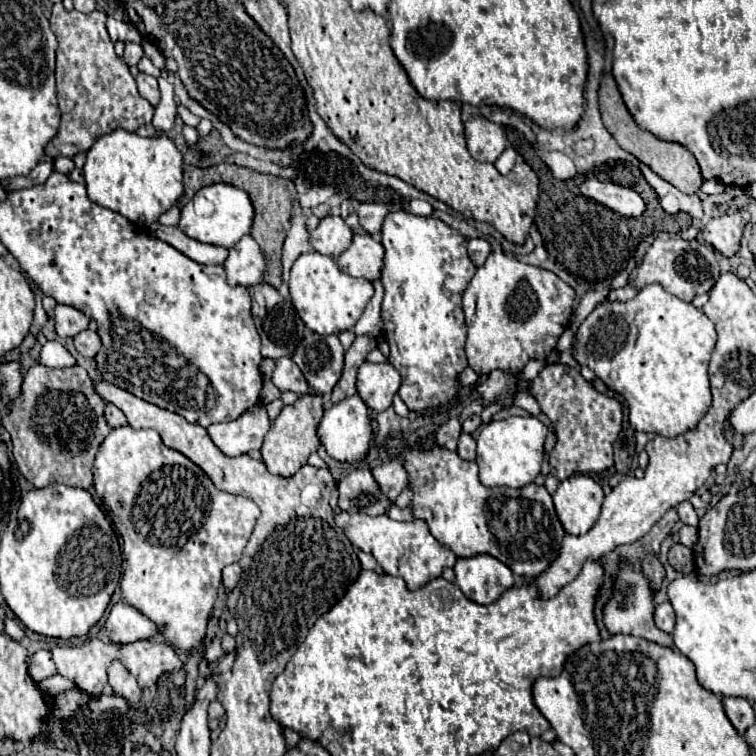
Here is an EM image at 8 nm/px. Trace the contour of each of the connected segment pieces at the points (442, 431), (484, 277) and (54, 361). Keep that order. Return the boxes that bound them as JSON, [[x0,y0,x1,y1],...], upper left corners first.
[[437,419,461,451],[463,251,575,375],[39,341,75,367]]

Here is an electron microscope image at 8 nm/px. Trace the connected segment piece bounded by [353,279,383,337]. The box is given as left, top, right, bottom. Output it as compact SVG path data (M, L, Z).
M377 279L375 283L375 295L369 301L365 313L361 315L361 319L357 321L357 325L353 327L353 331L357 335L373 335L379 337L383 331L383 321L381 321L381 297L383 297L383 285L381 279Z

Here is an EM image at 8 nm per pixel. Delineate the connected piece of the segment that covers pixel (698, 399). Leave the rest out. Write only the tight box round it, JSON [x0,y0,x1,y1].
[575,283,715,437]

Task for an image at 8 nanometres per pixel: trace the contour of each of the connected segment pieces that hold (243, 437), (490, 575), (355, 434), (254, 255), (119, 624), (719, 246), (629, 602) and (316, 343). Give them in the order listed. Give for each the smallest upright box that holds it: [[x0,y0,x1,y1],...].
[[207,403,269,457],[453,555,515,605],[319,395,373,463],[223,235,265,287],[105,601,159,643],[701,209,749,257],[603,563,675,649],[291,329,343,397]]

